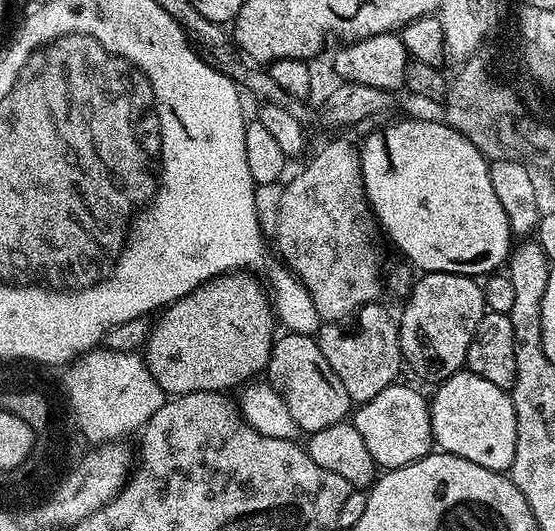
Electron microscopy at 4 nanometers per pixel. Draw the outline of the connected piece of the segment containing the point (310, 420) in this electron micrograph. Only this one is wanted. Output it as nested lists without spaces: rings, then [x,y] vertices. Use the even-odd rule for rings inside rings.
[[[285,333],[282,336],[282,339],[280,336],[274,342],[267,375],[270,375],[268,378],[272,386],[283,397],[287,413],[295,417],[297,428],[302,432],[312,433],[327,429],[327,425],[346,422],[351,411],[349,394],[347,389],[343,389],[343,381],[335,377],[331,365],[327,365],[327,357],[323,357],[323,349],[317,344],[316,338],[312,334],[296,333]]]

